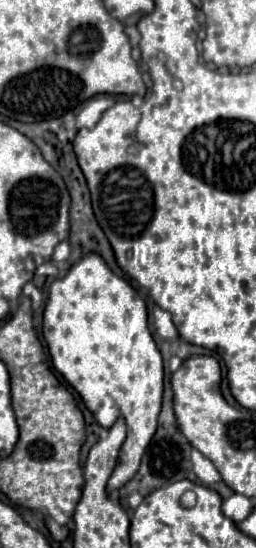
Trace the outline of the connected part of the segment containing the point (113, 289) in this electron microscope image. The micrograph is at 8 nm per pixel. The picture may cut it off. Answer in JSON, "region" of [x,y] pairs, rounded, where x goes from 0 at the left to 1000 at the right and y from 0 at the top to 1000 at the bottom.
{"region":[[[344,462],[258,505],[203,516],[172,564],[164,611],[188,626],[211,673],[305,714],[367,768],[430,783],[477,761],[500,776],[492,805],[414,889],[430,903],[531,867],[547,838],[617,779],[641,666],[578,600],[570,553],[484,509],[422,491],[391,465]]]}

